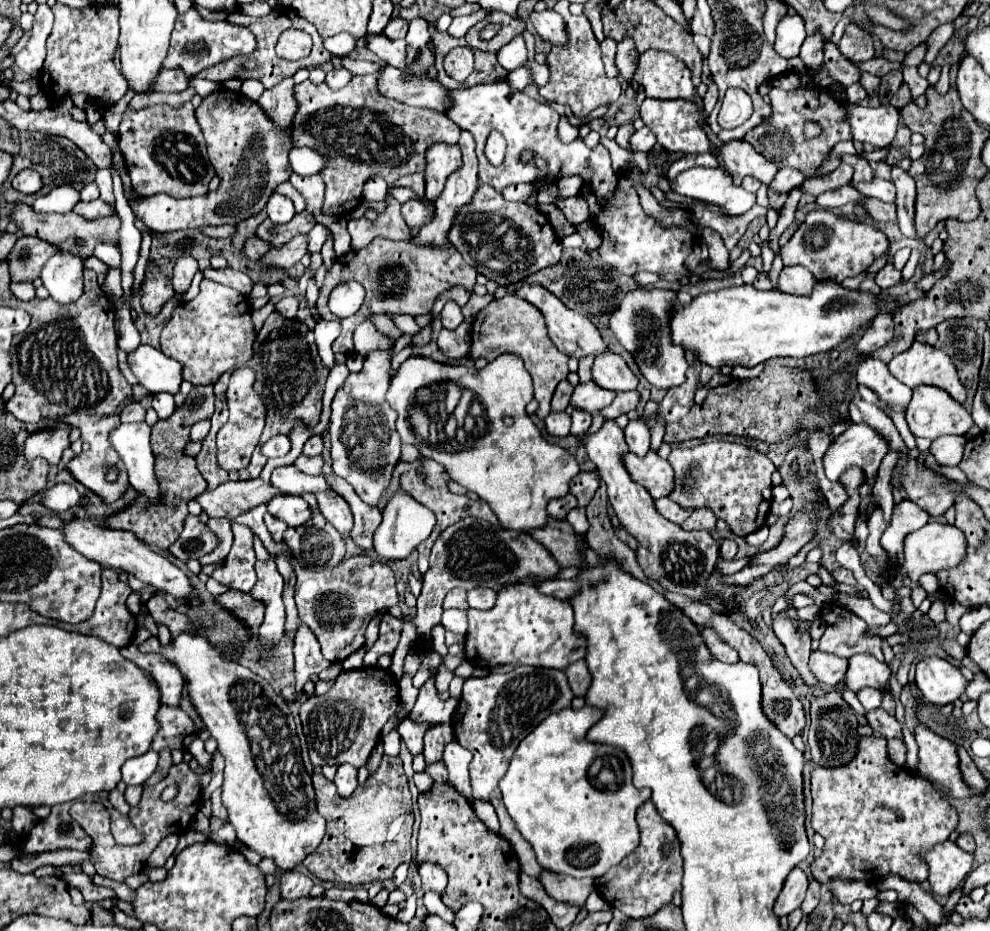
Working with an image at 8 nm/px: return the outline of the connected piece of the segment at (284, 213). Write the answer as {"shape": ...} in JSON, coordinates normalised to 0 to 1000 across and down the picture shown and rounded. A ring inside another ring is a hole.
{"shape":[[[275,208],[273,211],[273,215],[269,219],[269,228],[271,228],[271,234],[277,241],[289,241],[299,230],[295,215],[291,211],[285,211],[285,208]]]}

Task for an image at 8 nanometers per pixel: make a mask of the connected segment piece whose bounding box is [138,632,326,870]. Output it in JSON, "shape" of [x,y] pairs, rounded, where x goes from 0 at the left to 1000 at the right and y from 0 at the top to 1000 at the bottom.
{"shape":[[[184,679],[174,685],[168,694],[162,692],[160,683],[152,683],[147,690],[139,694],[143,700],[164,702],[170,711],[174,711],[184,728],[188,730],[192,754],[198,760],[206,782],[212,793],[220,797],[220,808],[226,812],[226,840],[224,840],[224,861],[230,870],[230,881],[238,892],[242,904],[261,915],[263,919],[277,922],[281,932],[295,934],[301,926],[309,922],[309,917],[317,915],[321,904],[327,900],[329,883],[319,872],[317,846],[311,829],[307,827],[303,812],[303,797],[299,791],[299,778],[293,767],[291,754],[283,750],[275,741],[275,737],[257,724],[253,718],[236,709],[228,709],[218,694],[214,694],[206,683]]]}

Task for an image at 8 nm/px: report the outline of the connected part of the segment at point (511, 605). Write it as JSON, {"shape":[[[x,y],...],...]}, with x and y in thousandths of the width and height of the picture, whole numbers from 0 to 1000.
{"shape":[[[515,627],[503,634],[503,644],[495,655],[473,653],[473,679],[469,687],[471,709],[479,718],[497,720],[509,713],[547,715],[572,720],[590,707],[590,685],[578,677],[580,657],[572,644],[549,640],[537,627]]]}

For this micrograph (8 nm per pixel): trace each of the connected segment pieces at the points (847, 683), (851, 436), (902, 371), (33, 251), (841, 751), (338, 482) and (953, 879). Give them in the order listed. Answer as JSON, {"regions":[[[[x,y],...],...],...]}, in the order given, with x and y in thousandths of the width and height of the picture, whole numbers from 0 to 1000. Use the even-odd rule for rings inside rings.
{"regions":[[[[865,702],[857,709],[857,720],[853,726],[853,739],[867,743],[875,737],[895,741],[895,733],[899,728],[899,715],[895,711],[883,709],[879,702]]],[[[861,455],[855,464],[840,470],[830,498],[836,516],[844,518],[857,503],[867,501],[875,507],[877,520],[883,523],[883,509],[895,490],[895,473],[879,464],[879,460]]],[[[923,367],[915,378],[899,387],[897,397],[903,406],[919,417],[939,412],[956,419],[968,432],[976,430],[976,421],[968,408],[964,389],[943,372]]],[[[34,253],[18,256],[6,277],[12,299],[20,299],[20,303],[34,303],[40,296],[42,286],[57,271],[59,266],[55,266],[55,262],[46,258],[40,258]],[[32,281],[36,281],[36,286]]],[[[838,741],[818,752],[818,784],[816,784],[816,801],[820,808],[820,818],[832,825],[846,825],[865,814],[867,808],[867,771],[861,758],[851,750],[848,743]]],[[[327,509],[329,516],[337,516],[337,524],[341,524],[341,531],[354,541],[356,552],[358,552],[358,567],[356,567],[356,580],[360,586],[368,591],[376,591],[376,574],[382,567],[386,554],[382,544],[374,544],[362,535],[362,531],[349,520],[349,516],[337,511],[337,509]]],[[[956,902],[952,907],[945,907],[935,917],[935,926],[939,932],[937,947],[941,954],[941,960],[958,962],[972,950],[972,945],[980,937],[982,917],[972,915],[964,904]]]]}

